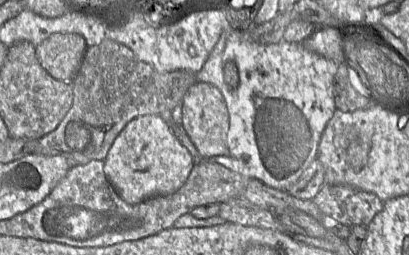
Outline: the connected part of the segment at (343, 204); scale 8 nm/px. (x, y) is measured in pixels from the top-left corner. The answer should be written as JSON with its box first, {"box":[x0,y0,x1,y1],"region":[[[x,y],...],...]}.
{"box":[312,184,384,227],"region":[[[324,184],[312,200],[323,214],[351,227],[368,226],[384,204],[376,194],[350,185]]]}

